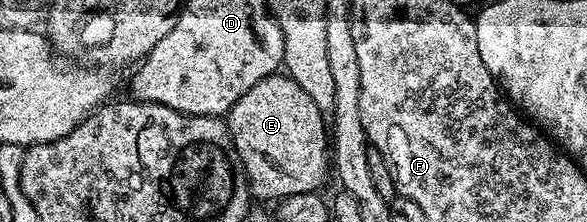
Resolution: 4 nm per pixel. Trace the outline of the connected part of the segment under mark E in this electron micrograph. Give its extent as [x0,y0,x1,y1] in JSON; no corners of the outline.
[224,76,332,202]

